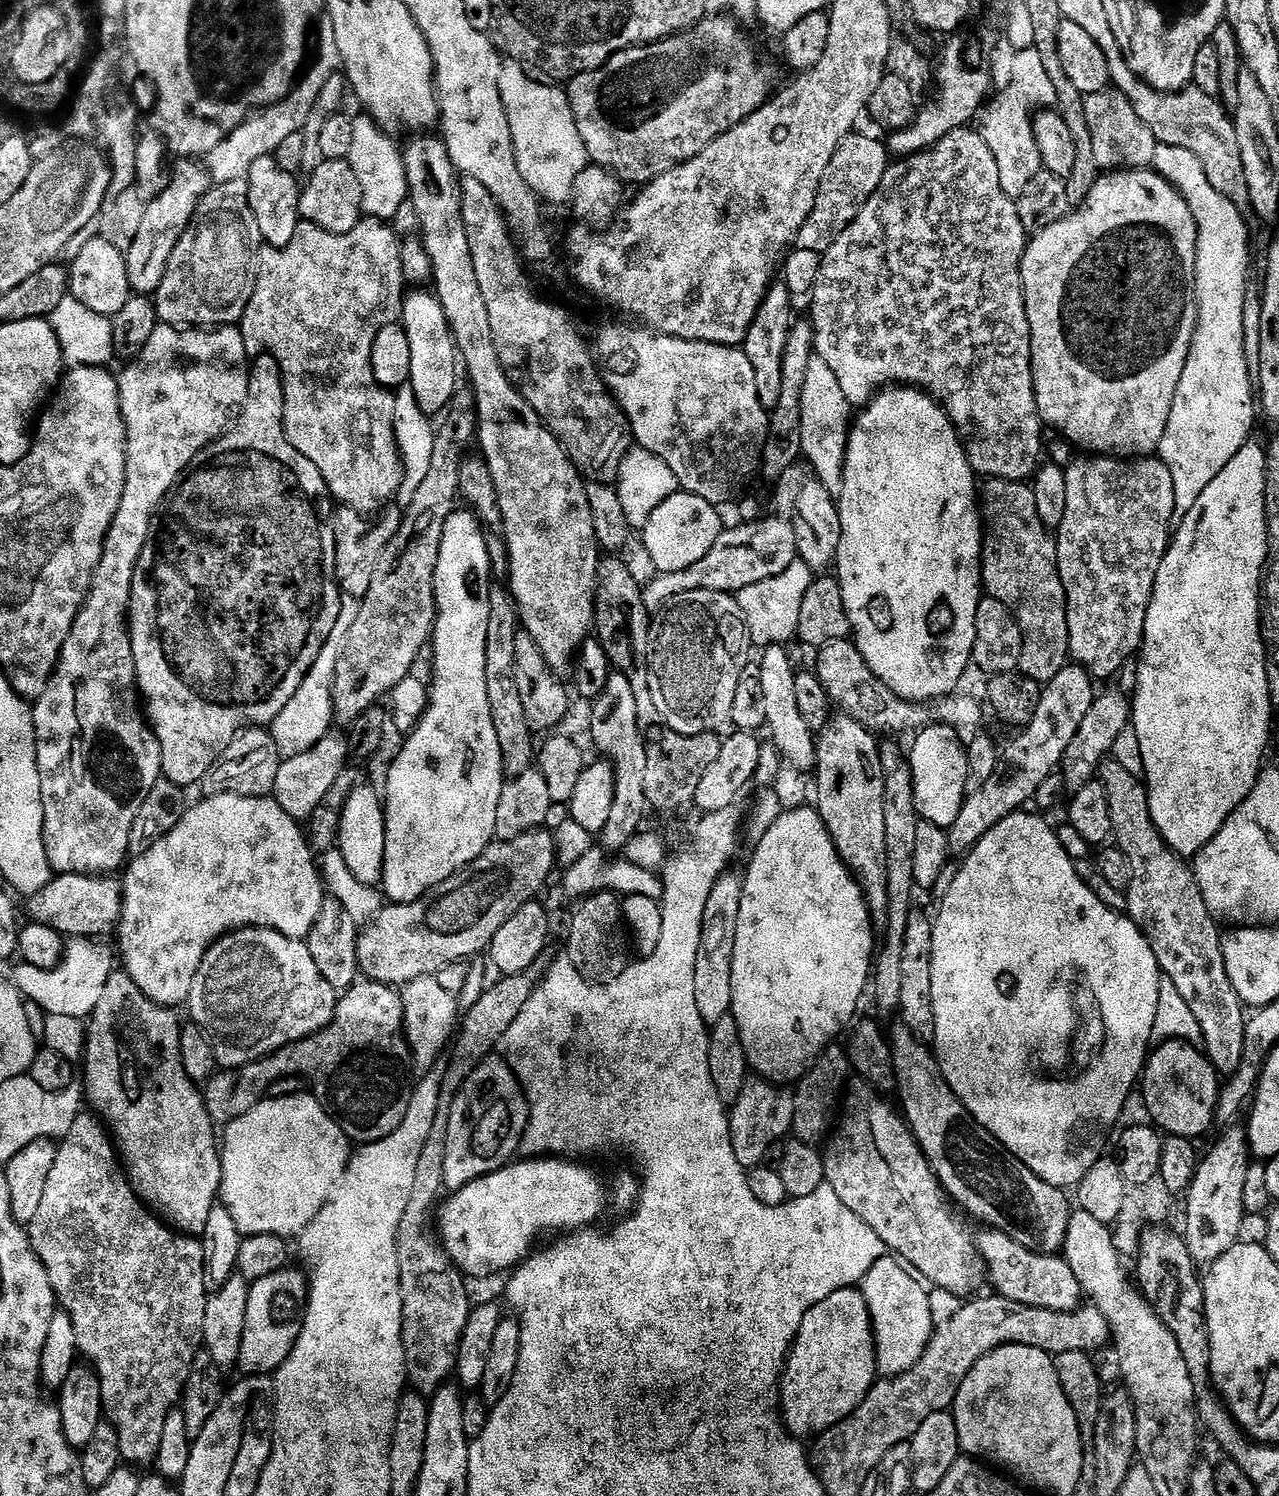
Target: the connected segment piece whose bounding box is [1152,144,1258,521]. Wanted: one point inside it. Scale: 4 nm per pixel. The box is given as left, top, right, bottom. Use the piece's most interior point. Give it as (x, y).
(1214, 410)

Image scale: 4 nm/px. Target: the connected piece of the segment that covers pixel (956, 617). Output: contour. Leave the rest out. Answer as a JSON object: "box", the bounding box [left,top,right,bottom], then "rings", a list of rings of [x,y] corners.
{"box":[834,386,984,702],"rings":[[[892,386],[873,396],[861,412],[864,413],[861,416],[859,413],[851,425],[848,433],[848,453],[844,456],[844,481],[842,490],[838,493],[842,534],[836,551],[834,572],[844,592],[845,610],[854,643],[872,673],[886,686],[890,686],[890,690],[894,690],[896,696],[904,700],[935,702],[944,696],[953,695],[959,689],[956,687],[959,686],[964,671],[972,664],[974,622],[978,618],[978,606],[982,599],[980,558],[984,554],[978,477],[972,471],[964,444],[960,441],[960,432],[952,425],[952,419],[944,413],[944,407],[936,403],[927,392],[911,386]]]}

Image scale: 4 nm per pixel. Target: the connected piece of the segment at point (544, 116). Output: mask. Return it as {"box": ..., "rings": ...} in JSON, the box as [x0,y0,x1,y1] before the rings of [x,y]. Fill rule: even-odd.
{"box":[500,62,590,204],"rings":[[[508,62],[501,67],[500,97],[510,122],[518,170],[541,201],[552,204],[571,201],[578,174],[590,164],[568,97],[556,88],[529,76],[518,64]]]}

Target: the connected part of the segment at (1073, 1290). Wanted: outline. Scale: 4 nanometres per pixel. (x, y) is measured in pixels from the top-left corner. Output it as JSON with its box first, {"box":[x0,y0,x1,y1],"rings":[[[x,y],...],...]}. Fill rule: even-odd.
{"box":[974,1228,1081,1312],"rings":[[[997,1228],[980,1231],[984,1232],[975,1233],[974,1243],[984,1260],[987,1279],[999,1295],[1010,1302],[1022,1302],[1022,1306],[1042,1306],[1055,1312],[1073,1312],[1081,1307],[1080,1283],[1063,1255],[1044,1256],[1014,1242],[1014,1238],[1002,1234]]]}

